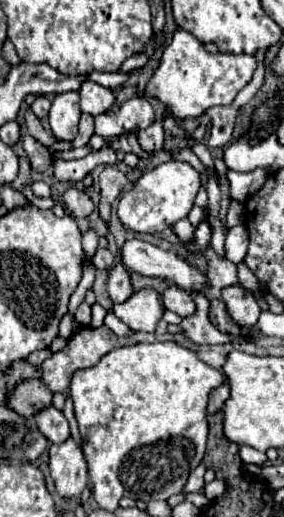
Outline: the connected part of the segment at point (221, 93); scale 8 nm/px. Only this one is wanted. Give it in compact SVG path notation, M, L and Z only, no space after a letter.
M178 30L166 44L158 70L146 86L146 94L158 98L178 120L196 118L210 106L232 104L236 94L252 80L256 70L254 56L208 54L204 44L186 30Z

